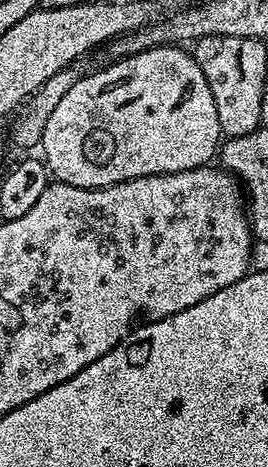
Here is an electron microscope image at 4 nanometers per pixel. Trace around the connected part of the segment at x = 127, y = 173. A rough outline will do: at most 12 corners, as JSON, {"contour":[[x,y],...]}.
{"contour":[[150,48],[70,87],[41,143],[58,183],[210,165],[213,90]]}

